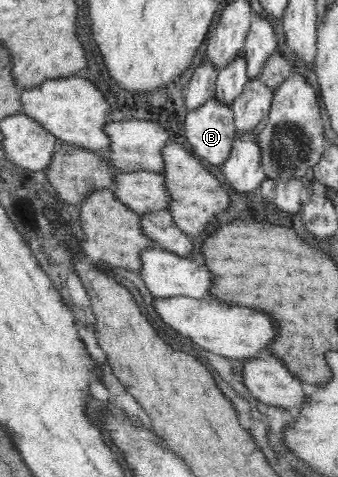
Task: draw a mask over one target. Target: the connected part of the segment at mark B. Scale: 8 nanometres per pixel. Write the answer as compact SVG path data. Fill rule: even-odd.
M211 98L186 114L184 131L201 163L221 167L229 159L236 138L233 110Z

